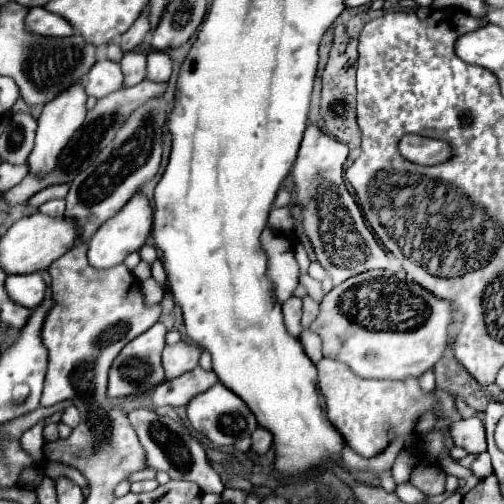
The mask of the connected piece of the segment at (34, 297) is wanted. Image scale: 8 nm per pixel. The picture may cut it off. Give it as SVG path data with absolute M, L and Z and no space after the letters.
M39 272L21 274L21 276L7 276L5 290L7 290L7 296L15 304L19 304L27 310L37 308L41 304L41 300L45 298L45 282Z

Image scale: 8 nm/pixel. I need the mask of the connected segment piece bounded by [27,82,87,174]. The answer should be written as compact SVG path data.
M75 82L73 86L65 88L57 98L53 98L49 104L43 106L43 112L39 116L39 126L37 126L37 138L35 138L35 148L29 156L29 166L33 174L47 174L53 170L57 162L57 154L65 148L69 138L75 134L75 130L83 124L85 114L87 114L87 94L85 94L85 84Z

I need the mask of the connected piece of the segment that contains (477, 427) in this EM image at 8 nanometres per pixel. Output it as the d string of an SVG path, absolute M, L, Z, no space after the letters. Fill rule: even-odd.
M477 416L448 424L446 430L453 438L455 446L465 448L471 454L481 454L487 450L485 426L483 426L483 420Z

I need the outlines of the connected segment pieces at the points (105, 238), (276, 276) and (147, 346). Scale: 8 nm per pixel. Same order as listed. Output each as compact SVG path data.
M135 194L121 208L121 212L115 218L109 218L109 222L105 222L93 234L93 238L89 240L89 250L87 250L89 264L95 270L107 270L107 268L113 268L113 266L121 264L129 254L137 252L145 244L145 240L147 240L147 236L151 232L151 224L153 224L153 212L151 212L151 206L149 206L147 198L143 194Z
M271 228L263 230L261 246L267 254L267 278L273 284L277 302L283 304L293 294L299 278L299 266L293 256L293 246Z
M157 322L145 334L137 336L133 342L129 342L129 346L125 346L125 350L121 350L121 354L115 358L111 372L109 372L109 390L107 390L109 398L145 394L163 382L161 350L165 346L165 332L167 332L167 328L161 322Z

